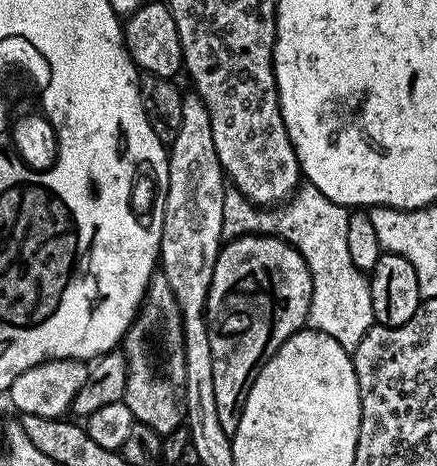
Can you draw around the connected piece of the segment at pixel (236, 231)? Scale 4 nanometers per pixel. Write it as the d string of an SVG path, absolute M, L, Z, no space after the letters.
M309 185L298 190L278 209L263 209L230 189L224 197L223 236L277 235L291 243L304 257L312 277L309 326L332 337L345 351L354 352L364 333L375 326L370 280L348 254L348 217L350 211L333 203L320 189Z

